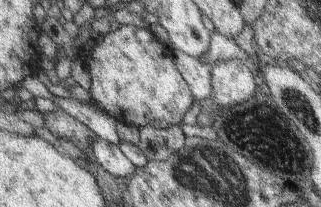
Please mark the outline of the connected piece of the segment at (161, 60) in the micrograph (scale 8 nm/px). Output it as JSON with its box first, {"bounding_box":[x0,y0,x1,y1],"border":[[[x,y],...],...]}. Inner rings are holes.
{"bounding_box":[79,25,194,126],"border":[[[133,25],[120,26],[113,33],[109,32],[100,39],[101,41],[98,40],[91,51],[79,53],[92,77],[92,87],[89,90],[92,95],[91,100],[115,119],[133,126],[150,126],[155,121],[165,121],[169,125],[179,126],[194,99],[189,91],[188,83],[185,83],[184,76],[177,68],[171,48],[157,40],[148,28],[141,29]]]}

